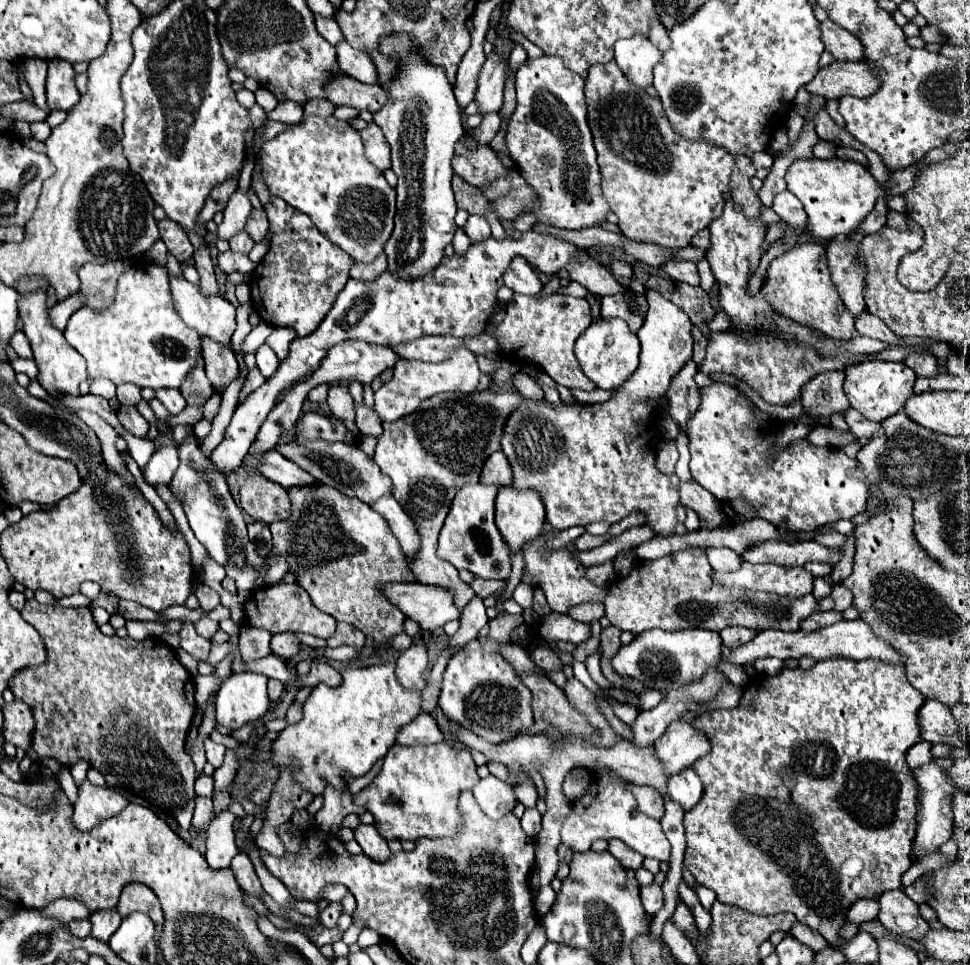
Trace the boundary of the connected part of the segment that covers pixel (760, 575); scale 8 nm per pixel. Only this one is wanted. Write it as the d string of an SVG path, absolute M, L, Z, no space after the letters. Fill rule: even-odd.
M743 562L743 566L737 572L725 574L715 572L715 582L725 586L739 586L749 590L765 590L789 598L801 598L811 592L813 576L801 568L785 568L785 566L773 566L773 564L749 564Z

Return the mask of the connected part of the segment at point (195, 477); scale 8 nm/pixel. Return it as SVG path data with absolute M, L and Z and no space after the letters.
M187 428L189 436L179 446L179 468L173 476L171 488L179 494L183 494L183 510L189 518L189 526L195 532L197 540L205 546L209 556L219 562L227 576L235 580L237 590L253 590L253 584L265 564L265 560L257 554L255 544L251 544L245 528L245 520L241 514L241 508L235 504L227 480L211 468L211 460L201 454L199 442L193 436L193 430Z

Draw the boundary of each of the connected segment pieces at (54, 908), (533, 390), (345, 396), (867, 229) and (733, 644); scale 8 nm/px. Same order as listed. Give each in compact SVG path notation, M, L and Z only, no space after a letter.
M59 898L55 902L51 902L49 906L41 908L39 910L41 916L47 916L47 918L53 918L57 922L71 922L71 920L81 920L81 918L89 918L89 910L83 906L83 904L77 904L73 900L65 900L65 898Z
M515 372L513 374L513 384L517 386L517 390L525 396L525 398L543 398L541 388L537 386L537 382L533 378L529 378L523 372Z
M333 384L331 390L329 390L327 404L329 404L329 408L331 408L331 412L333 412L335 418L343 420L349 430L353 430L355 434L359 434L357 426L353 424L353 420L355 420L355 404L353 404L353 398L351 398L347 386Z
M879 198L873 212L869 212L869 216L863 220L863 224L857 226L857 230L853 234L863 234L863 236L875 234L877 230L881 230L885 226L885 222L887 222L887 204L883 198Z
M731 626L731 628L725 628L719 632L721 638L723 638L723 644L727 648L737 648L741 644L747 644L749 640L753 640L753 636L757 634L755 630L749 630L749 628L739 628L739 626Z

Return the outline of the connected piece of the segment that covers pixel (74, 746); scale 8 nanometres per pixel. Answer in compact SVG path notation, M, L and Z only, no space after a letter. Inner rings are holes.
M27 600L25 608L21 610L21 616L33 624L33 628L41 634L45 648L47 648L47 662L43 666L37 668L25 668L19 674L13 676L13 682L9 682L11 692L15 694L17 700L25 702L33 714L35 720L35 730L33 730L33 750L37 752L39 758L55 758L59 764L67 764L73 766L75 760L87 760L91 764L91 768L99 770L109 788L121 788L127 790L131 794L141 796L147 802L157 804L163 812L171 814L183 830L187 830L191 826L191 814L193 814L193 804L195 804L195 766L191 756L185 752L185 738L195 714L195 698L193 698L193 678L191 674L183 668L183 664L177 660L175 650L169 648L161 638L145 638L145 640L133 640L133 638L119 638L119 636L105 636L99 632L97 624L91 618L91 610L89 608L61 608L61 606L43 606L37 600Z

